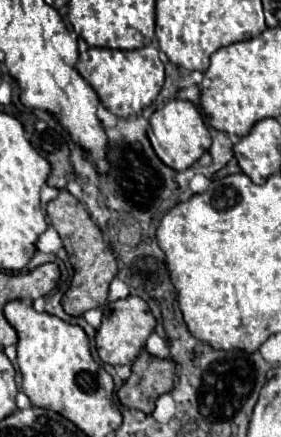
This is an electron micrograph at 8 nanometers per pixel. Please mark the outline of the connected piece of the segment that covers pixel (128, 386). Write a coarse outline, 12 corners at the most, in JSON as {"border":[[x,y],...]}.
{"border":[[142,350],[118,390],[120,404],[152,414],[172,390],[172,360]]}

